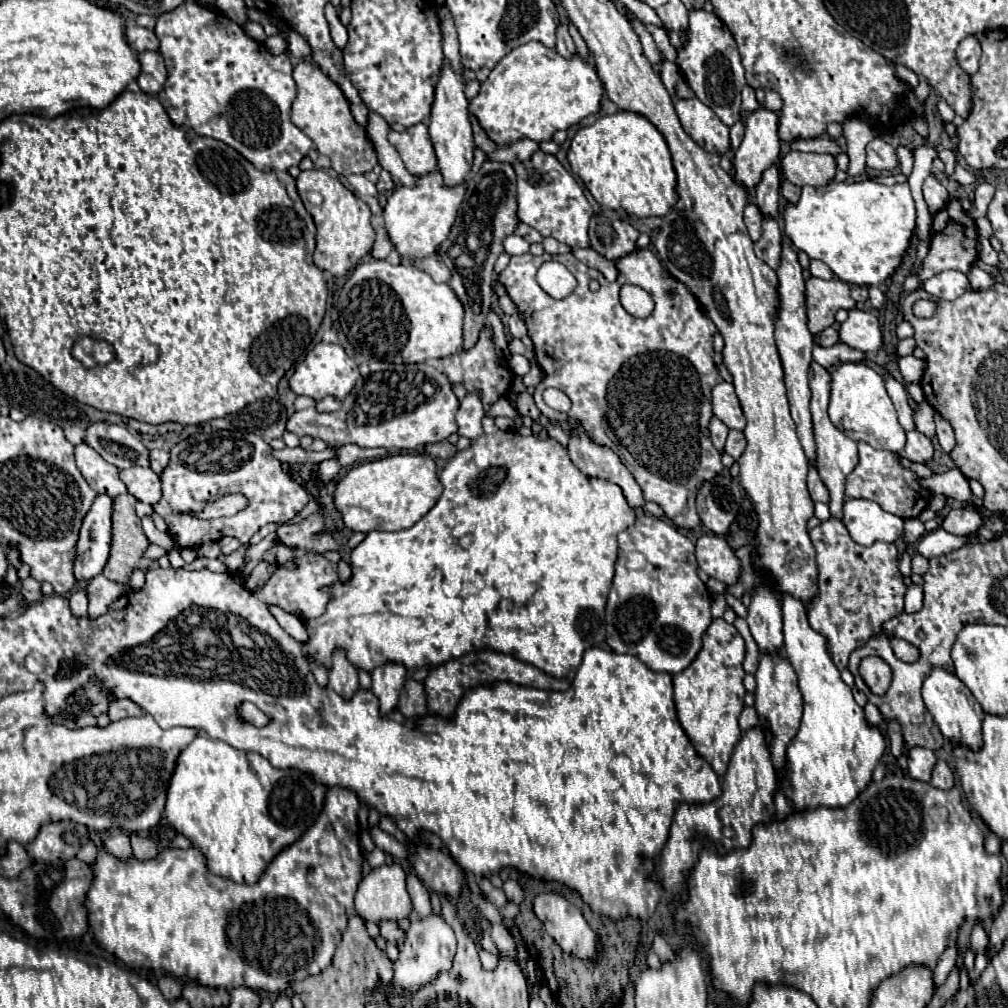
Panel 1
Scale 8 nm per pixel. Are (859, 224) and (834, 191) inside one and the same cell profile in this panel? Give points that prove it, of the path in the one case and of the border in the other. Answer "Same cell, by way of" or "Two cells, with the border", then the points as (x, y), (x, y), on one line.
Same cell, by way of (839, 205)

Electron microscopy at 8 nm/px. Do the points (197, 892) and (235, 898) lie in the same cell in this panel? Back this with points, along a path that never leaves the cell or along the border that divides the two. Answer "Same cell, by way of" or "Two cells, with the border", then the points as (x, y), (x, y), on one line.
Same cell, by way of (202, 892), (235, 906)

